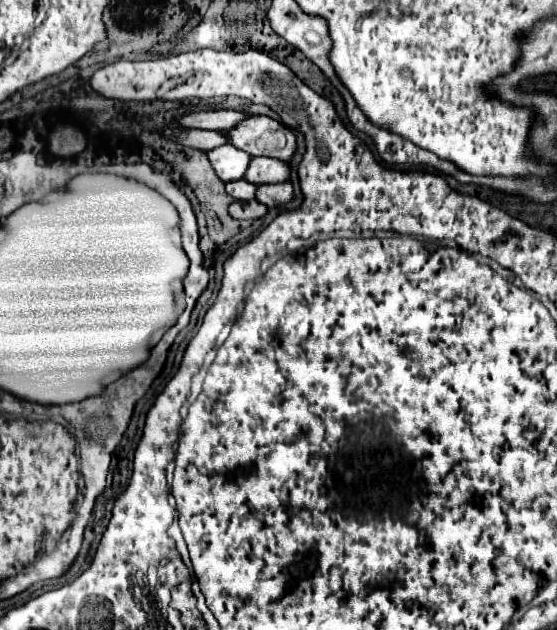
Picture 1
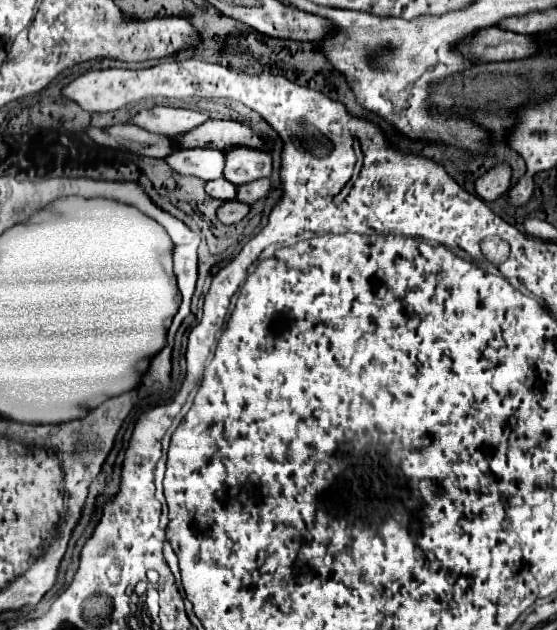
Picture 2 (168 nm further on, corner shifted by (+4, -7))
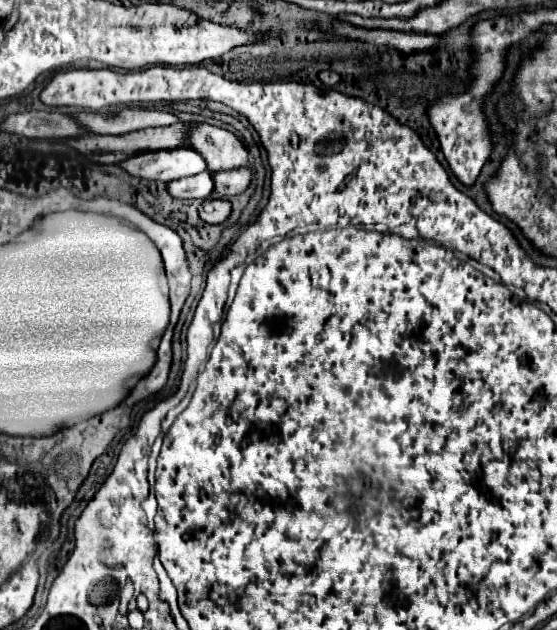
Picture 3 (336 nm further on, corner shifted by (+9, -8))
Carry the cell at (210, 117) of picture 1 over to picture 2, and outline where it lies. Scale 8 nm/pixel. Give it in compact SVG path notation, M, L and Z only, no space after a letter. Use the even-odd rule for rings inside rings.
M152 107L136 113L130 123L158 135L180 135L208 121L208 115L174 107Z

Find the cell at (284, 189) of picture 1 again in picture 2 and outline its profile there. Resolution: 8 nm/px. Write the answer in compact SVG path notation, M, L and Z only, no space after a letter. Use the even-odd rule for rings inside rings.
M256 179L254 183L244 183L238 187L238 201L252 205L258 199L262 199L270 191L270 179Z

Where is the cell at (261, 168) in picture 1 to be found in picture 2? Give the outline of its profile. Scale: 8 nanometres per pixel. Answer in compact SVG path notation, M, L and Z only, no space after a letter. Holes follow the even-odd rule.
M234 147L234 151L224 151L224 155L226 155L224 179L228 179L234 185L250 183L260 177L270 177L272 173L272 157L266 151L254 151L252 147Z

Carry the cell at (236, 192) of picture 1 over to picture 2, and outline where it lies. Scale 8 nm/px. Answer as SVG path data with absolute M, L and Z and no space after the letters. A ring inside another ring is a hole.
M216 179L216 181L208 181L204 185L206 193L214 199L222 199L222 201L232 201L236 199L236 185L232 185L226 179Z

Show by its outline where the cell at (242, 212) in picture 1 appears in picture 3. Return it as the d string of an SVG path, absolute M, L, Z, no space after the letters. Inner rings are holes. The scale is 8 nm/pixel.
M209 198L199 208L199 216L207 224L221 224L229 218L229 214L231 214L231 202L221 198Z

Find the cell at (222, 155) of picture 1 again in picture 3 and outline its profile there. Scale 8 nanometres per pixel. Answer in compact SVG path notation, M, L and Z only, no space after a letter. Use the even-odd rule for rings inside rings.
M181 146L165 152L141 152L121 162L121 168L125 168L131 176L173 182L205 172L207 162L197 150Z

